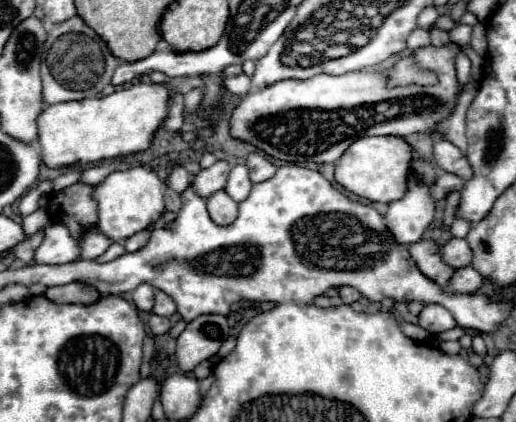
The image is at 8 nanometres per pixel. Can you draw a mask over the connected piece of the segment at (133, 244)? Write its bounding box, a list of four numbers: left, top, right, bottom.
[121,229,149,251]

